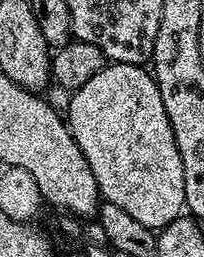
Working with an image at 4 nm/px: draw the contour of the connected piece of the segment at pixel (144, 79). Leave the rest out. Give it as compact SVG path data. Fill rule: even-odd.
M109 63L104 69L91 75L91 79L87 79L87 83L83 83L83 87L72 90L72 95L67 124L73 132L75 143L79 143L79 151L83 151L92 173L95 174L95 183L99 187L102 198L115 203L115 207L123 207L123 211L127 211L127 215L131 215L139 223L143 223L143 227L154 231L167 228L176 217L182 216L186 212L185 192L183 191L183 159L179 159L179 147L175 147L175 135L171 131L171 123L167 119L167 107L163 107L163 95L159 95L159 87L152 72L140 65Z

